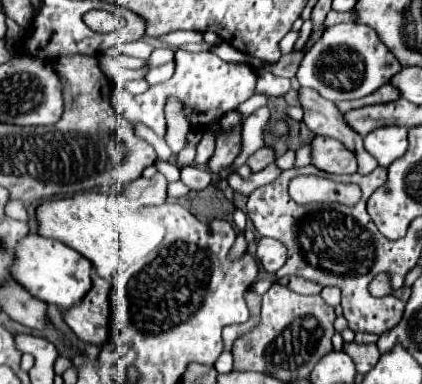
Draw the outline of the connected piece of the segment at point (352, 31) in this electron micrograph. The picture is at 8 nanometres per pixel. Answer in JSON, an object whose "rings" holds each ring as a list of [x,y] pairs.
{"rings":[[[340,23],[328,27],[324,35],[314,43],[312,51],[304,55],[296,79],[302,87],[310,87],[324,99],[336,103],[344,99],[360,99],[374,93],[382,85],[390,83],[392,77],[400,73],[400,69],[402,65],[380,41],[378,33],[372,27],[360,23]]]}

